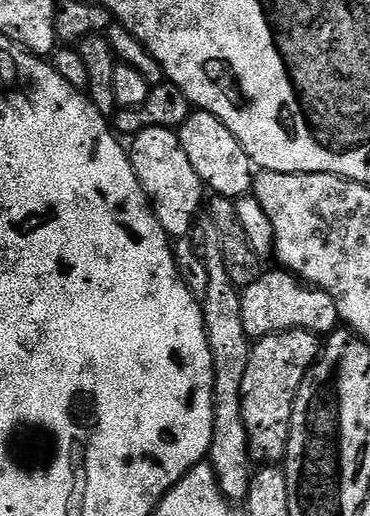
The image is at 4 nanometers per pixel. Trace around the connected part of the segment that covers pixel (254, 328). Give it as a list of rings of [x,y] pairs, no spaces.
[[[275,270],[261,271],[258,282],[250,282],[240,292],[242,302],[242,326],[246,326],[249,341],[255,342],[263,336],[273,336],[279,332],[290,330],[306,330],[315,336],[324,338],[336,331],[341,323],[338,306],[334,306],[334,298],[320,288],[314,288],[292,275],[291,272]]]

